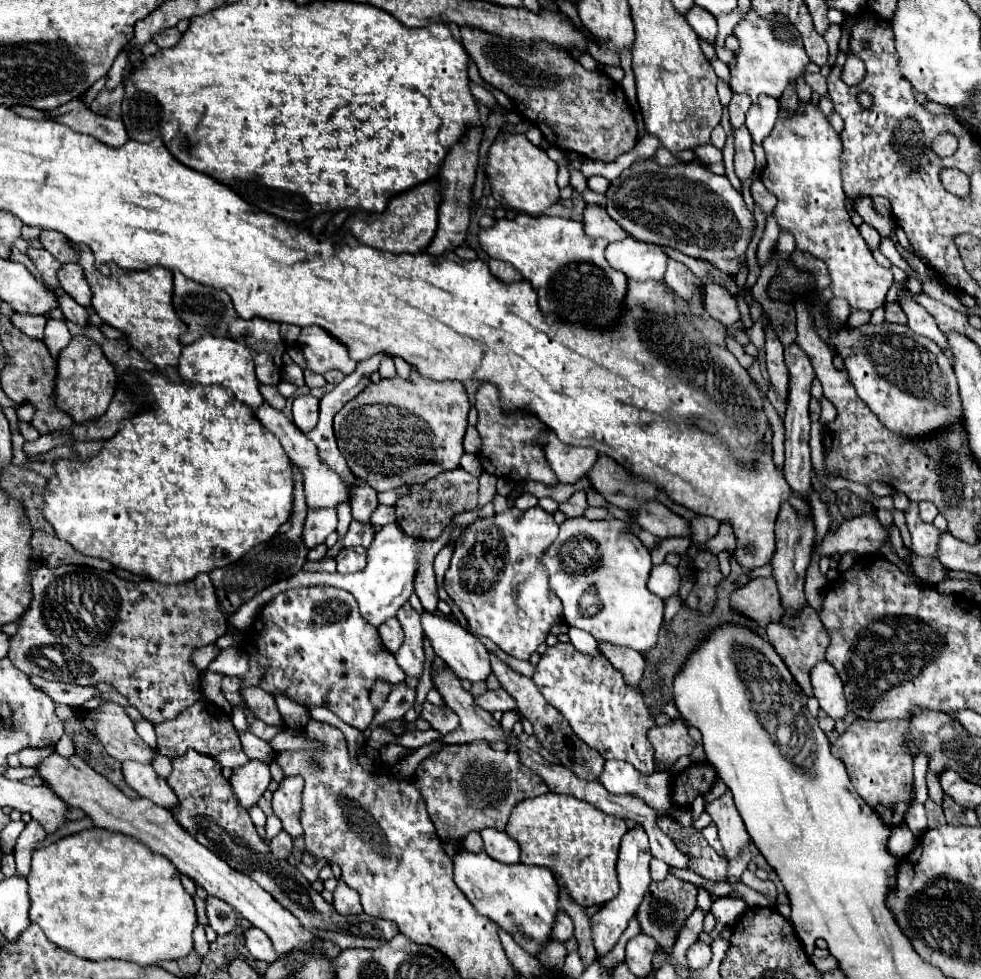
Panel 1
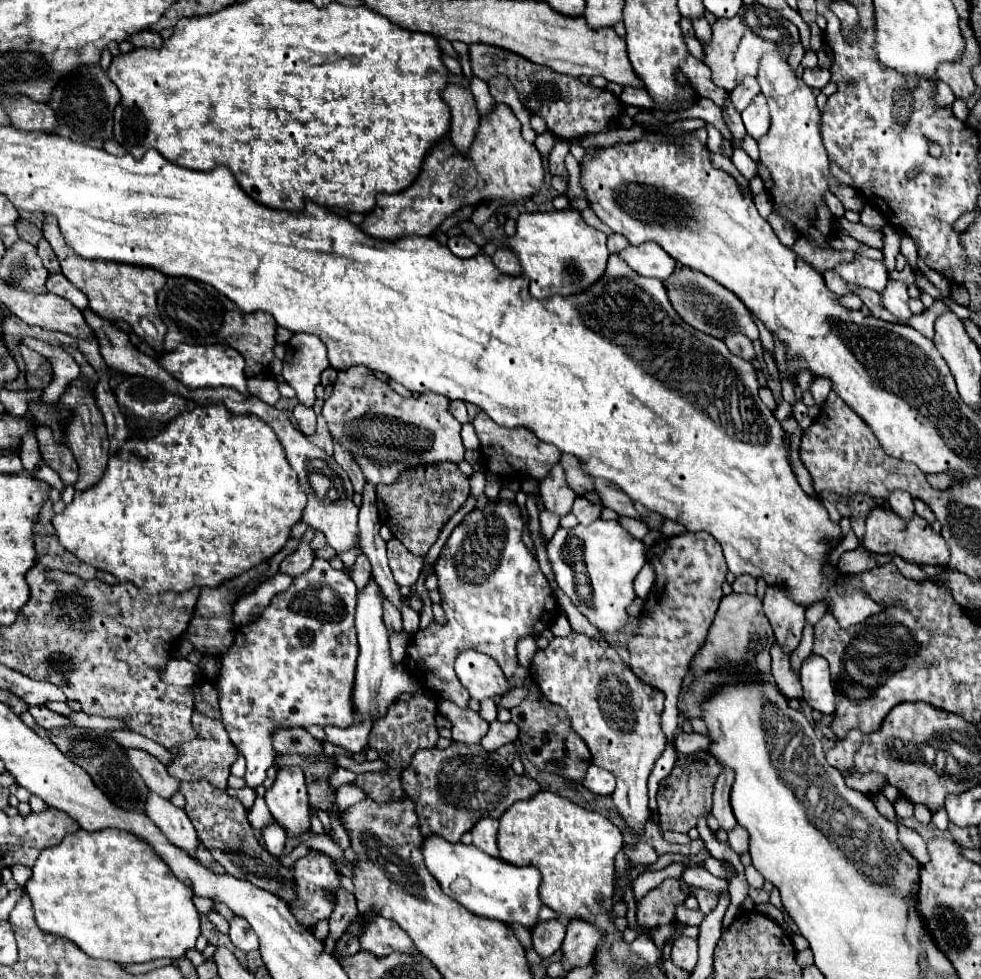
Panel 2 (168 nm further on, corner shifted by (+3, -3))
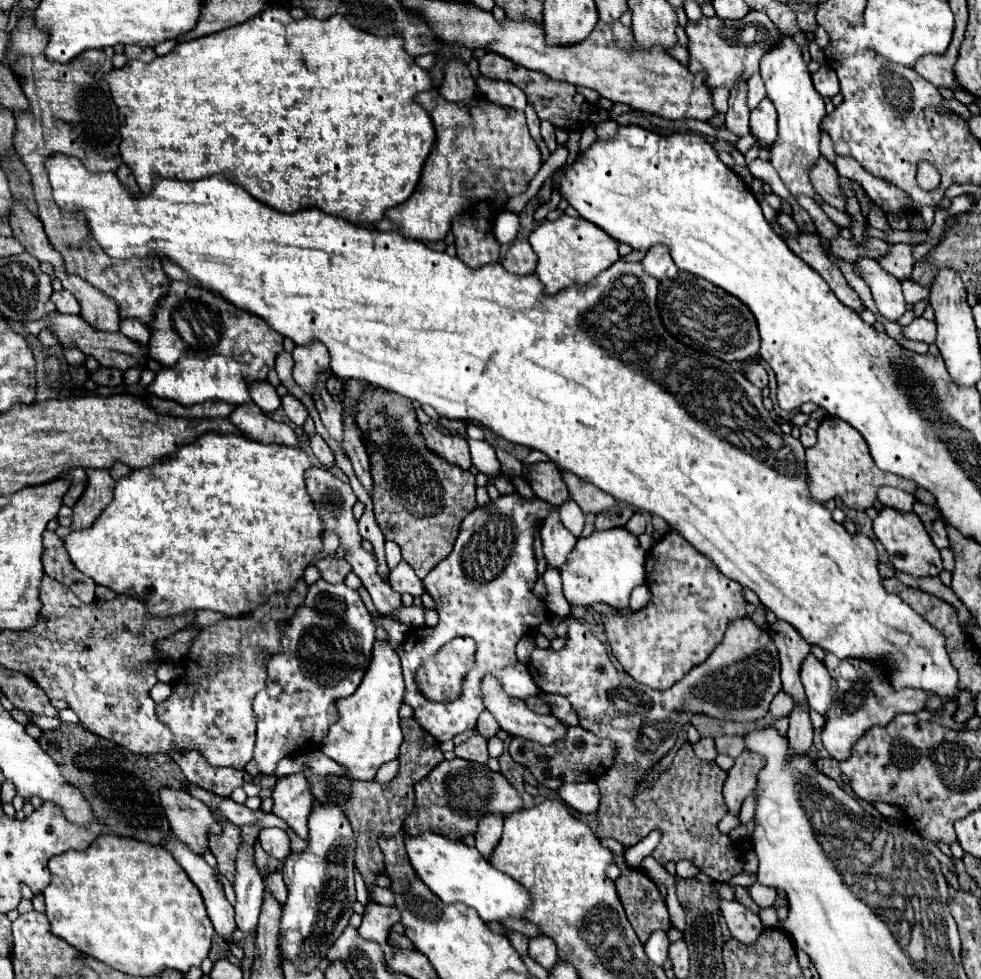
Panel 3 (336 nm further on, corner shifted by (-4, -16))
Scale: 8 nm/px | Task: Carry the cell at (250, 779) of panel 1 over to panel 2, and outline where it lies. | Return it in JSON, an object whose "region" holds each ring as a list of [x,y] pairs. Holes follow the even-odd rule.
{"region":[[[315,559],[311,569],[299,575],[287,591],[277,593],[255,621],[237,628],[233,647],[221,655],[223,667],[217,677],[221,719],[231,741],[247,759],[247,787],[255,789],[263,785],[267,769],[275,763],[275,749],[271,745],[273,729],[309,725],[353,727],[357,723],[357,709],[353,703],[353,683],[359,655],[353,625],[355,597],[357,587],[345,571],[333,569],[325,559]]]}

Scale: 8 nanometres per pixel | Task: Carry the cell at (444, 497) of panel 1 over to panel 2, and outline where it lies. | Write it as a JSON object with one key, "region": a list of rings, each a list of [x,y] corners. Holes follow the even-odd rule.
{"region":[[[455,463],[421,465],[405,473],[393,485],[377,487],[377,507],[381,521],[391,529],[411,553],[425,555],[437,541],[443,525],[465,505],[469,497],[469,479]]]}

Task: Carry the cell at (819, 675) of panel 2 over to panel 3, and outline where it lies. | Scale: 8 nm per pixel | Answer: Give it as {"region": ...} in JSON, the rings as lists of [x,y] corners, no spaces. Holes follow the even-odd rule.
{"region":[[[808,654],[800,668],[800,678],[802,678],[802,686],[806,690],[810,708],[814,708],[820,714],[826,714],[826,710],[832,704],[832,692],[830,692],[832,678],[830,678],[830,672],[826,670],[826,666],[814,654]]]}

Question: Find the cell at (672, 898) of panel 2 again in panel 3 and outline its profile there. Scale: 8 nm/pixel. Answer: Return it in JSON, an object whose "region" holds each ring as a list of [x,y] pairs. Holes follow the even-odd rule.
{"region":[[[628,868],[616,880],[616,890],[626,916],[644,944],[654,930],[668,932],[672,928],[668,908],[660,896],[658,886],[648,878],[646,872]]]}

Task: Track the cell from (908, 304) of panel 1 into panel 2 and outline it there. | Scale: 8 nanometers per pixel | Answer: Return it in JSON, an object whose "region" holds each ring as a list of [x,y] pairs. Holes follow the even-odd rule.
{"region":[[[889,281],[885,291],[881,293],[881,301],[883,305],[903,323],[907,325],[907,321],[913,317],[907,301],[909,301],[909,295],[907,295],[907,285],[903,281]]]}

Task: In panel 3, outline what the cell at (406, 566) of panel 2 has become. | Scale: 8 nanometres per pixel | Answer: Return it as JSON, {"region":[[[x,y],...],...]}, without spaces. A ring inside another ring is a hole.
{"region":[[[400,562],[392,574],[388,576],[388,582],[392,584],[392,590],[396,590],[398,594],[412,594],[412,596],[422,596],[424,594],[424,586],[422,586],[422,580],[414,574],[414,570],[406,564],[406,562]]]}

